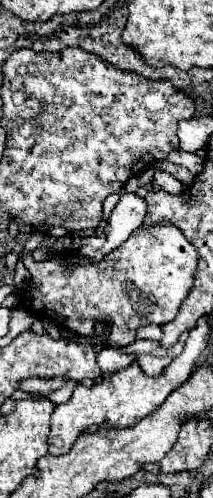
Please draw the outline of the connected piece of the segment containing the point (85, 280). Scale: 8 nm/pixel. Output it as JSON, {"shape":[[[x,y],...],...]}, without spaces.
{"shape":[[[161,223],[151,229],[139,227],[125,243],[105,255],[101,263],[77,259],[77,263],[63,265],[63,257],[51,257],[37,263],[31,253],[21,251],[19,255],[31,273],[23,303],[35,317],[73,329],[79,335],[91,335],[95,319],[105,315],[113,321],[109,347],[133,343],[135,331],[143,325],[171,323],[193,285],[193,271],[197,269],[197,253],[193,253],[193,247],[183,233],[171,223]]]}

